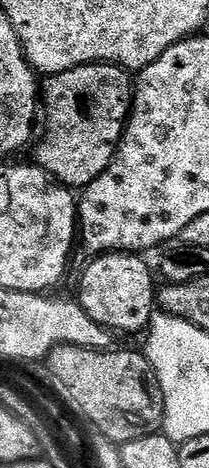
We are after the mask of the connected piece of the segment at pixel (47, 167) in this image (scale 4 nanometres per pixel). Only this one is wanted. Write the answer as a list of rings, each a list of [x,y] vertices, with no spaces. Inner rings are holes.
[[[104,62],[80,64],[77,68],[48,77],[39,88],[43,120],[45,116],[45,137],[42,140],[40,137],[35,144],[36,167],[70,190],[84,190],[88,184],[95,182],[95,178],[99,178],[99,174],[111,166],[121,135],[125,132],[125,123],[129,121],[129,112],[133,108],[134,83],[134,77],[126,69]]]

